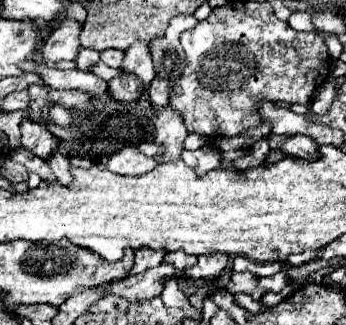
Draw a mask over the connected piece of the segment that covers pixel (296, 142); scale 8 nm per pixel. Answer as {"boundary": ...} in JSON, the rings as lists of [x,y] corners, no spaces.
{"boundary":[[[302,135],[288,137],[288,139],[282,143],[280,151],[286,153],[286,155],[300,157],[300,159],[314,159],[314,157],[318,157],[318,145],[312,143],[310,139],[306,139],[306,137],[302,137]]]}

